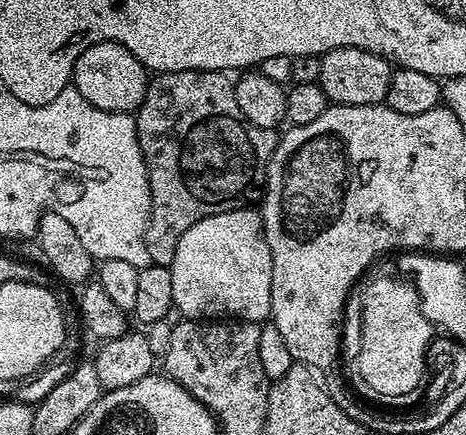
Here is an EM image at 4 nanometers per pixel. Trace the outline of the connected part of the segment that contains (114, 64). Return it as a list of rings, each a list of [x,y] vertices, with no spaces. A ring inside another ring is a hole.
[[[107,40],[90,46],[76,59],[70,84],[78,90],[78,94],[82,94],[82,98],[86,98],[86,102],[90,102],[90,106],[98,106],[98,110],[132,114],[144,105],[149,79],[149,69],[134,58],[124,44]]]

